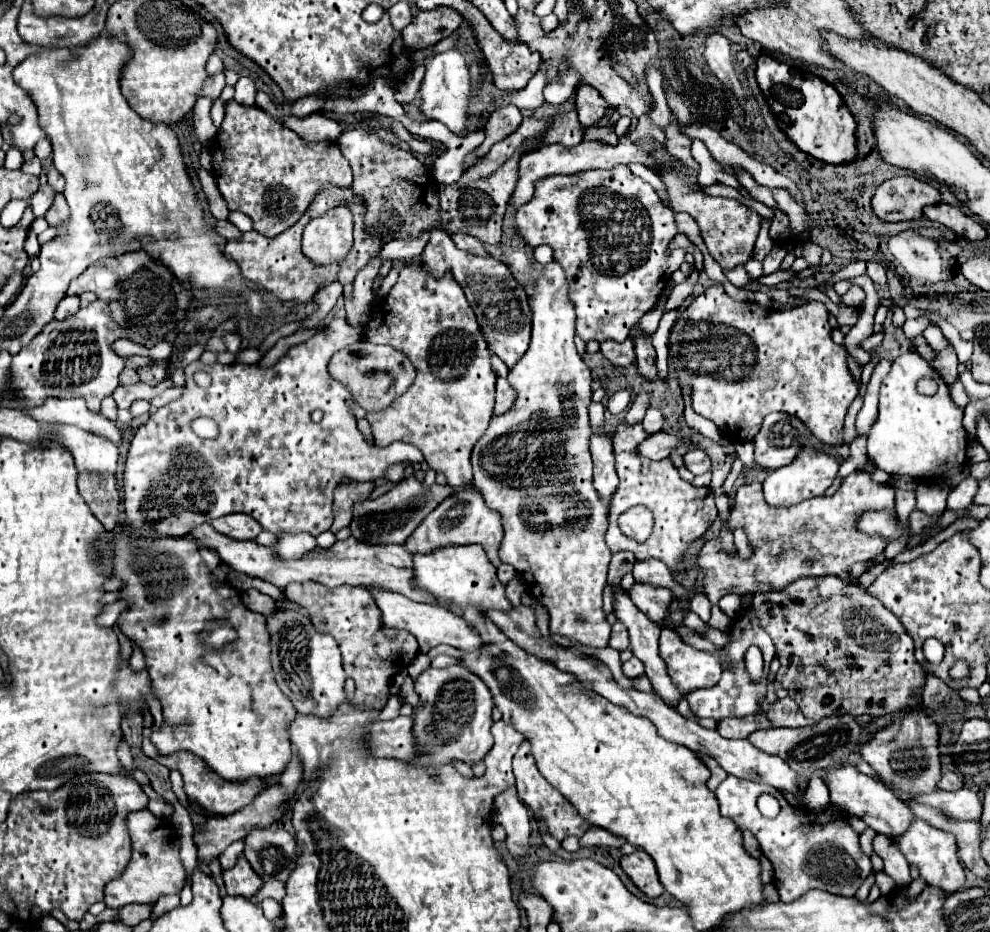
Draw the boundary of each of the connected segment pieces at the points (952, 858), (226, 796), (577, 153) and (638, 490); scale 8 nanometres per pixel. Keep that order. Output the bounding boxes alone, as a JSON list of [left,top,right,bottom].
[[893,820,965,894],[143,738,269,814],[509,136,658,208],[605,424,717,568]]

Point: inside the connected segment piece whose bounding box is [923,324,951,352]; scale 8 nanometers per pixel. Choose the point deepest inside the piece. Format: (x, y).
(932, 333)

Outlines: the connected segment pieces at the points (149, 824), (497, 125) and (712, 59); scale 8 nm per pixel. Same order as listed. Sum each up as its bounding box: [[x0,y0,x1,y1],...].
[[105,808,187,908],[473,106,523,158],[703,34,743,104]]

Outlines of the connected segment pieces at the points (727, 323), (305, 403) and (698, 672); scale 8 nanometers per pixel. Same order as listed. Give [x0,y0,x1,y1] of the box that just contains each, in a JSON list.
[[669,284,859,446],[123,318,423,536],[659,627,721,696]]

